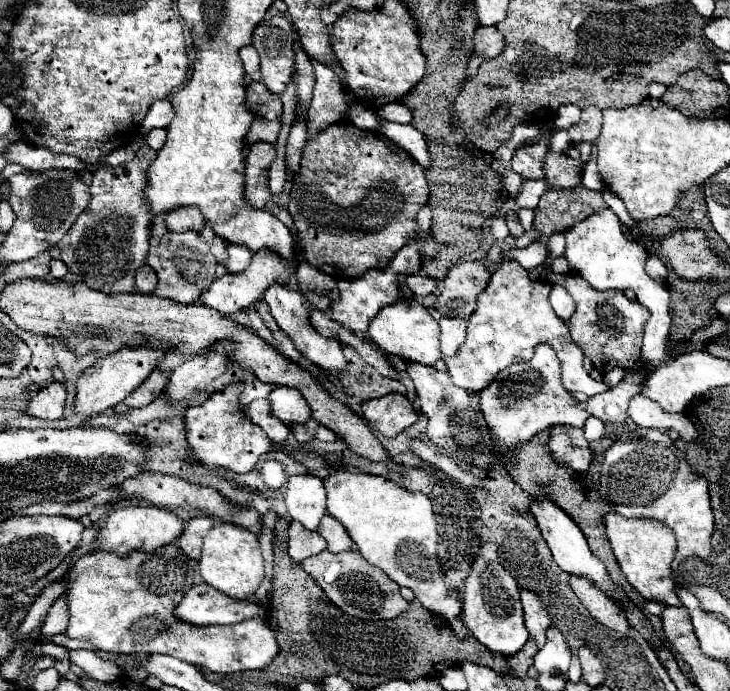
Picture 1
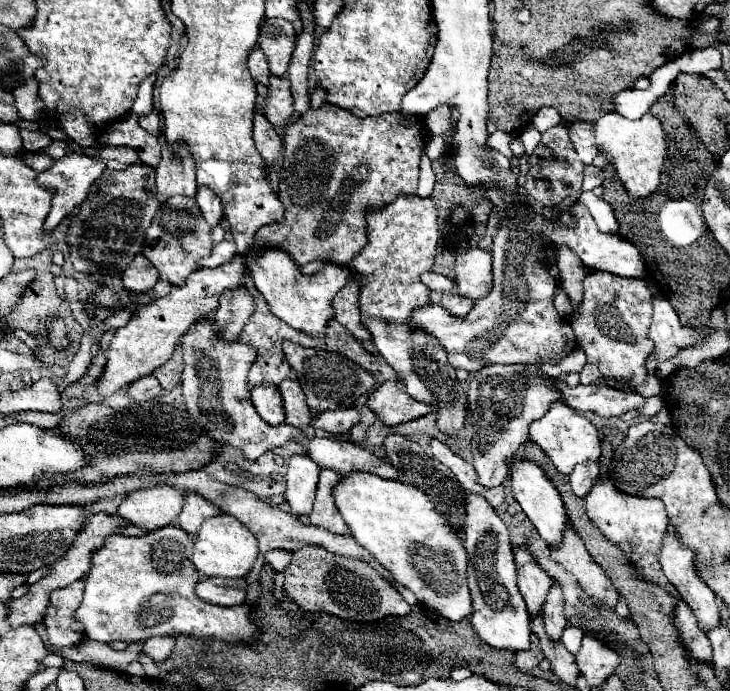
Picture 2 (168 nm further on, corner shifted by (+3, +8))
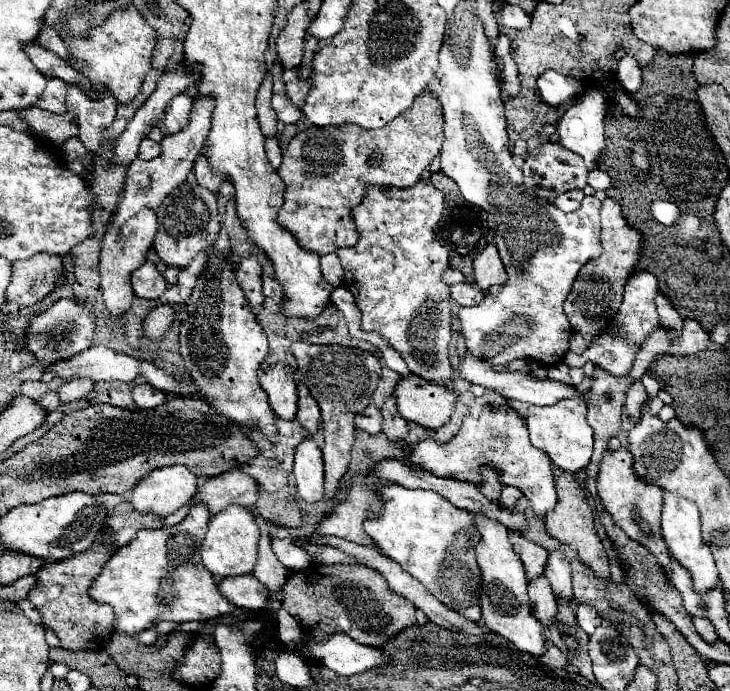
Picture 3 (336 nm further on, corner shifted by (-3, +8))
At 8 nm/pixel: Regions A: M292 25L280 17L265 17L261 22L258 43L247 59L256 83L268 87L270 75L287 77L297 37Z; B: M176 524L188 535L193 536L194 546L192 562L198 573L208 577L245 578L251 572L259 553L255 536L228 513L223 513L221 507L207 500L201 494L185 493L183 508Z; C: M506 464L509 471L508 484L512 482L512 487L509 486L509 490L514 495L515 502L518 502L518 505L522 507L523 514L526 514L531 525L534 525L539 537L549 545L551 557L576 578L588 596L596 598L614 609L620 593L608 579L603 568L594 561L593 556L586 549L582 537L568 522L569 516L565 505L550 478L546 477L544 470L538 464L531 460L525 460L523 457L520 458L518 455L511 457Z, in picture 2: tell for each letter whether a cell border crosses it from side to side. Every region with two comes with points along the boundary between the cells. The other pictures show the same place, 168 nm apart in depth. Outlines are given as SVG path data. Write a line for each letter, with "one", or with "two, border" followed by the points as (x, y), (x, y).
A: two, border (256, 45), (265, 55), (271, 74)
B: two, border (222, 513), (219, 512), (207, 519), (193, 536)
C: two, border (568, 522), (564, 526), (561, 540), (556, 545), (549, 546)

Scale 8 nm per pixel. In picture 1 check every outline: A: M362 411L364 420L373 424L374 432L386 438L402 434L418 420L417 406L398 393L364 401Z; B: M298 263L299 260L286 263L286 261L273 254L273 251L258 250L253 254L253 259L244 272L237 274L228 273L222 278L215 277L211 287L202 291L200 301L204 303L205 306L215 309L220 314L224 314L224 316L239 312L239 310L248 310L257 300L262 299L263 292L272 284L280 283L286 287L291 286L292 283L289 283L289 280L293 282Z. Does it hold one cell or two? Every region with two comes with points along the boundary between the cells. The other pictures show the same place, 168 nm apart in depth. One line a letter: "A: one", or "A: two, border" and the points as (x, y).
A: one
B: one

